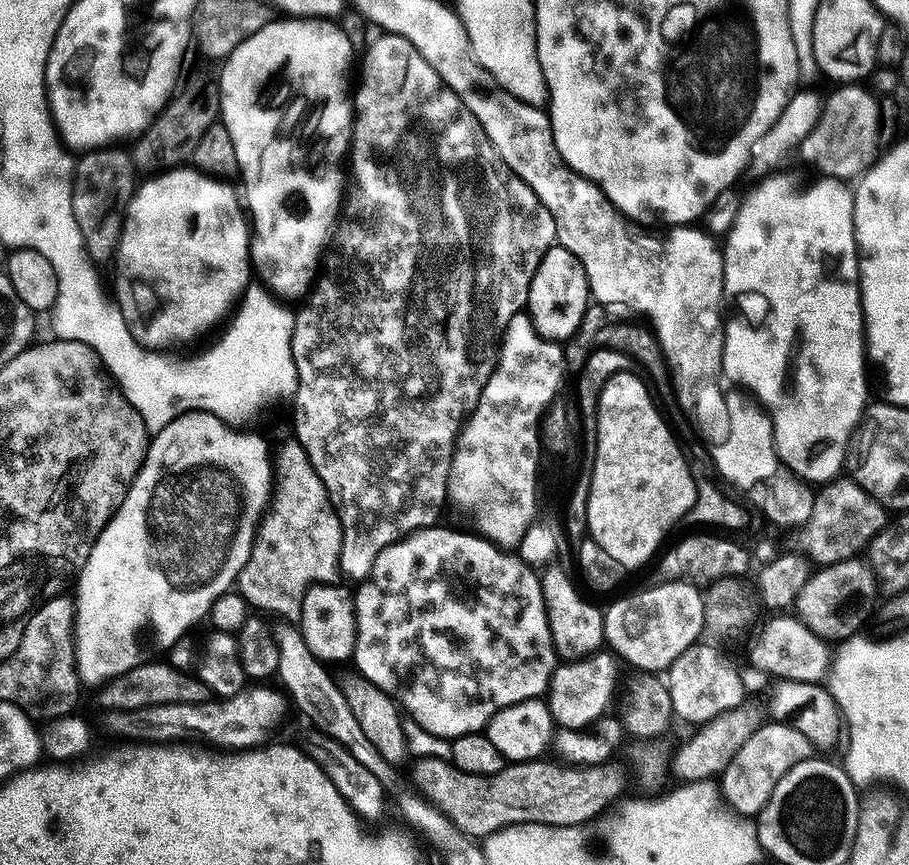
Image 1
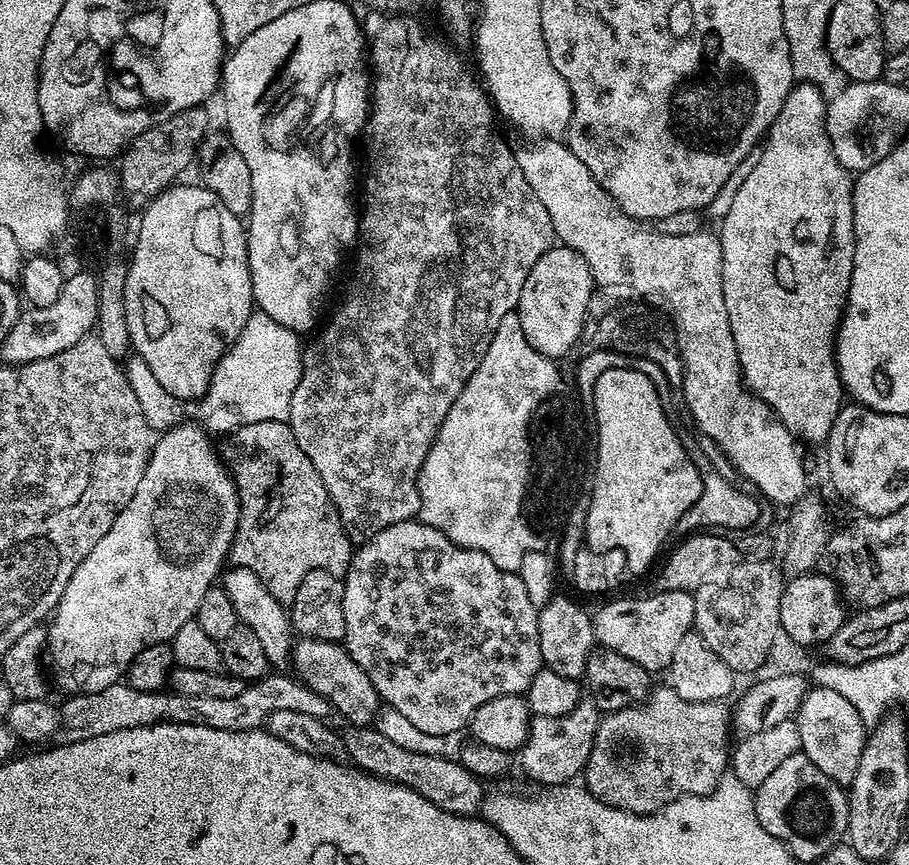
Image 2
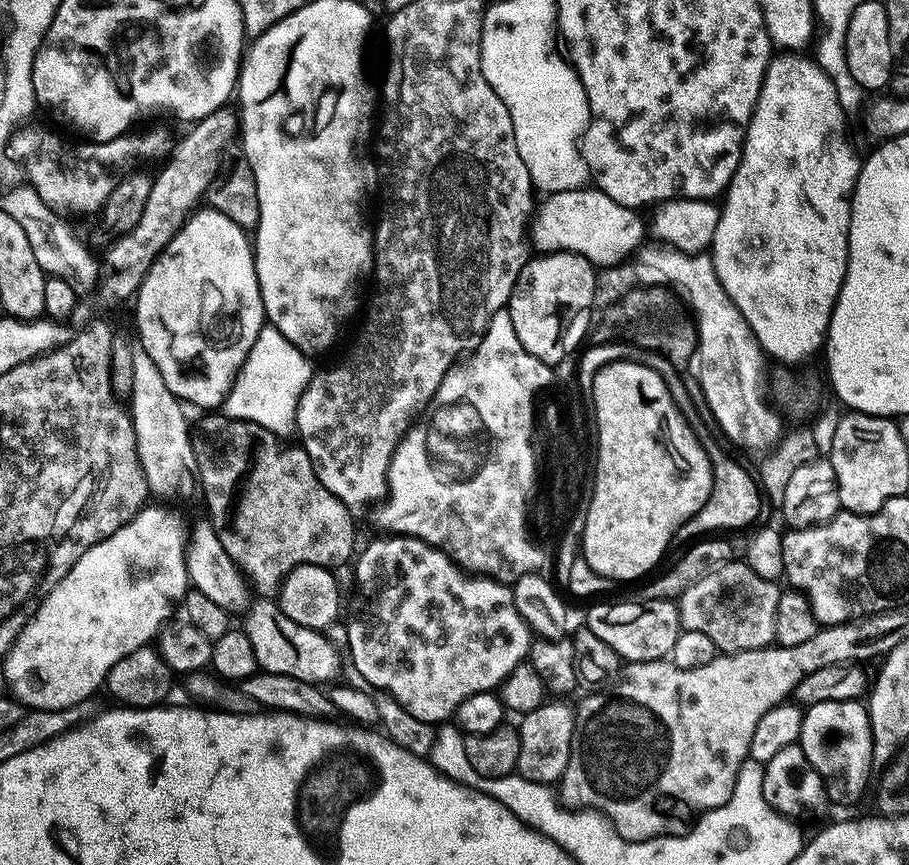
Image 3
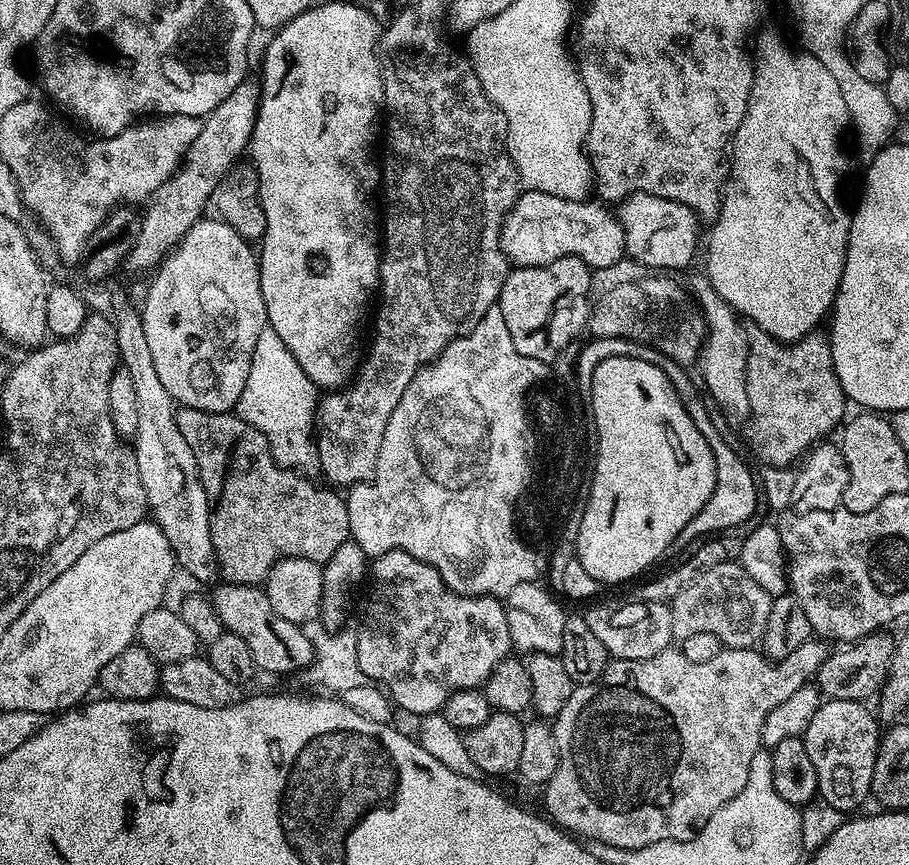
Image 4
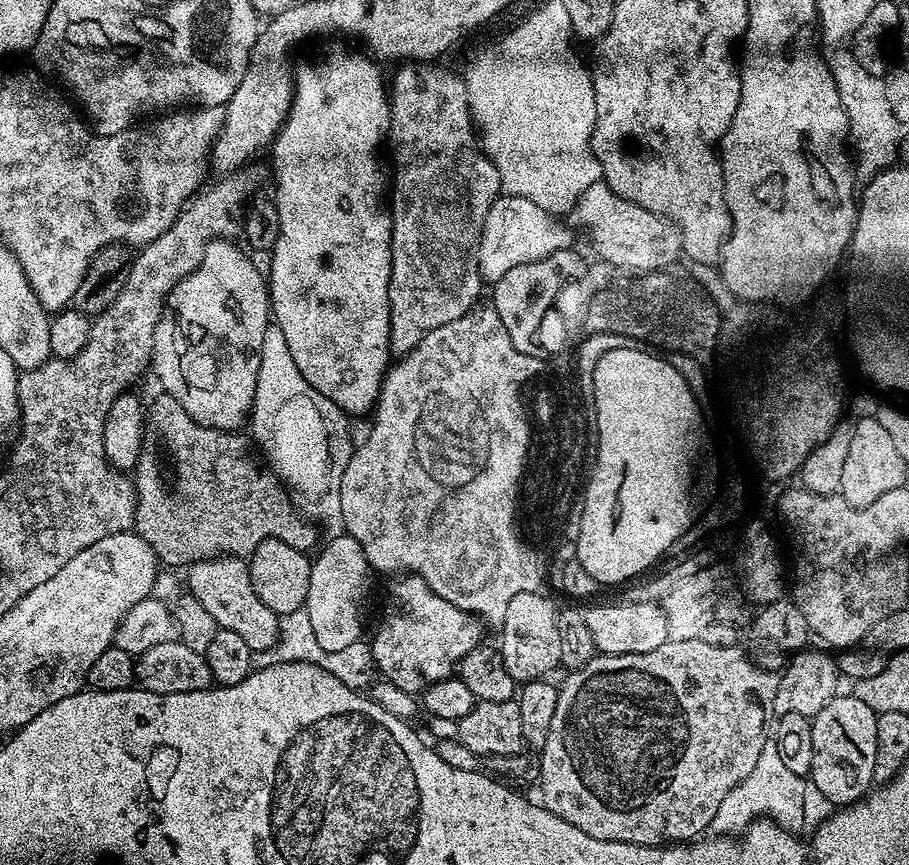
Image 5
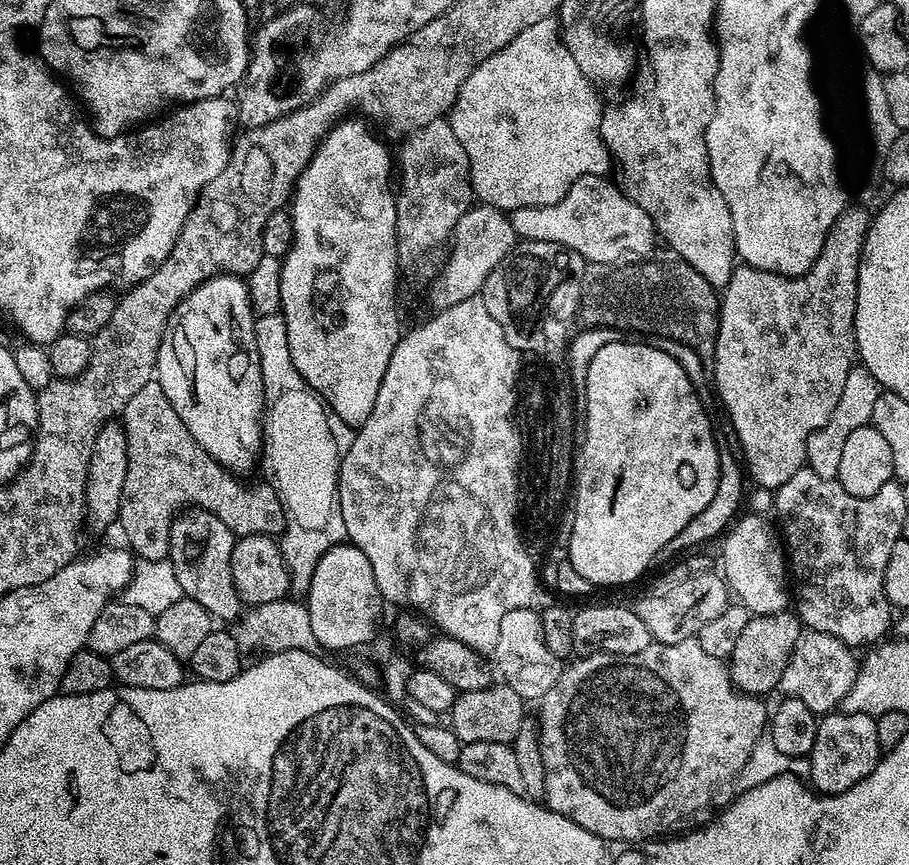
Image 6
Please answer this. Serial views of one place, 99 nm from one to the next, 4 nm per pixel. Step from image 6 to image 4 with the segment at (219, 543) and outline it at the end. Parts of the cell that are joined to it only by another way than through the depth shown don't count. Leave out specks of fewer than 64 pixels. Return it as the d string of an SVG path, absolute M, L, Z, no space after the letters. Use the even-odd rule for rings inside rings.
M220 582L210 592L212 606L227 631L238 634L246 646L250 646L250 654L254 658L257 669L263 672L296 672L307 669L314 657L312 644L301 625L286 622L286 618L278 618L274 614L274 606L270 606L270 598L266 598L263 587L251 584L229 584Z

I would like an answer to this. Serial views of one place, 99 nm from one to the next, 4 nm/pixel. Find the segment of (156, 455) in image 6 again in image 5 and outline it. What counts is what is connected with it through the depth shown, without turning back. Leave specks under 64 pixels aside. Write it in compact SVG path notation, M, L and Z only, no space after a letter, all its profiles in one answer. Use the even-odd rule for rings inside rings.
M160 394L150 404L146 420L151 431L153 428L164 439L176 463L172 493L164 489L164 480L151 450L141 452L134 469L134 531L154 550L161 565L179 570L217 554L247 558L263 540L270 538L278 538L286 546L301 550L317 547L317 529L300 515L289 489L262 463L254 451L253 441L245 433L244 437L243 431L222 432L219 428L202 426L182 410L182 402L167 394Z

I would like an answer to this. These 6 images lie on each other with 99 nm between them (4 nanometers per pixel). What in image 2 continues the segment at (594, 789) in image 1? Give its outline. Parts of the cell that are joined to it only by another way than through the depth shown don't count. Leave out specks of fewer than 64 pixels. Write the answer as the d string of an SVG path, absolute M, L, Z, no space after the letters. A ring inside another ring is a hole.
M348 726L345 729L342 732L344 752L357 769L380 776L383 780L405 784L453 816L472 816L481 811L486 795L485 785L474 774L470 774L470 770L463 768L459 759L416 754L390 742L375 726Z

